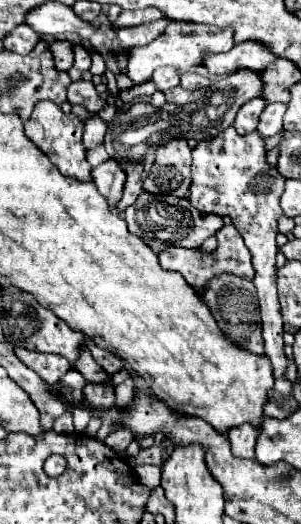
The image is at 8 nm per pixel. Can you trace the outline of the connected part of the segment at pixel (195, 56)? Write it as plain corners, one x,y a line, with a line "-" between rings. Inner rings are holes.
169,23
167,29
149,45
129,49
127,53
127,71
129,79
139,85
149,81
157,67
173,67
177,71
187,71
193,65
203,61
205,53
223,53
233,47
233,31
231,29
211,29
211,25
197,25
197,23

